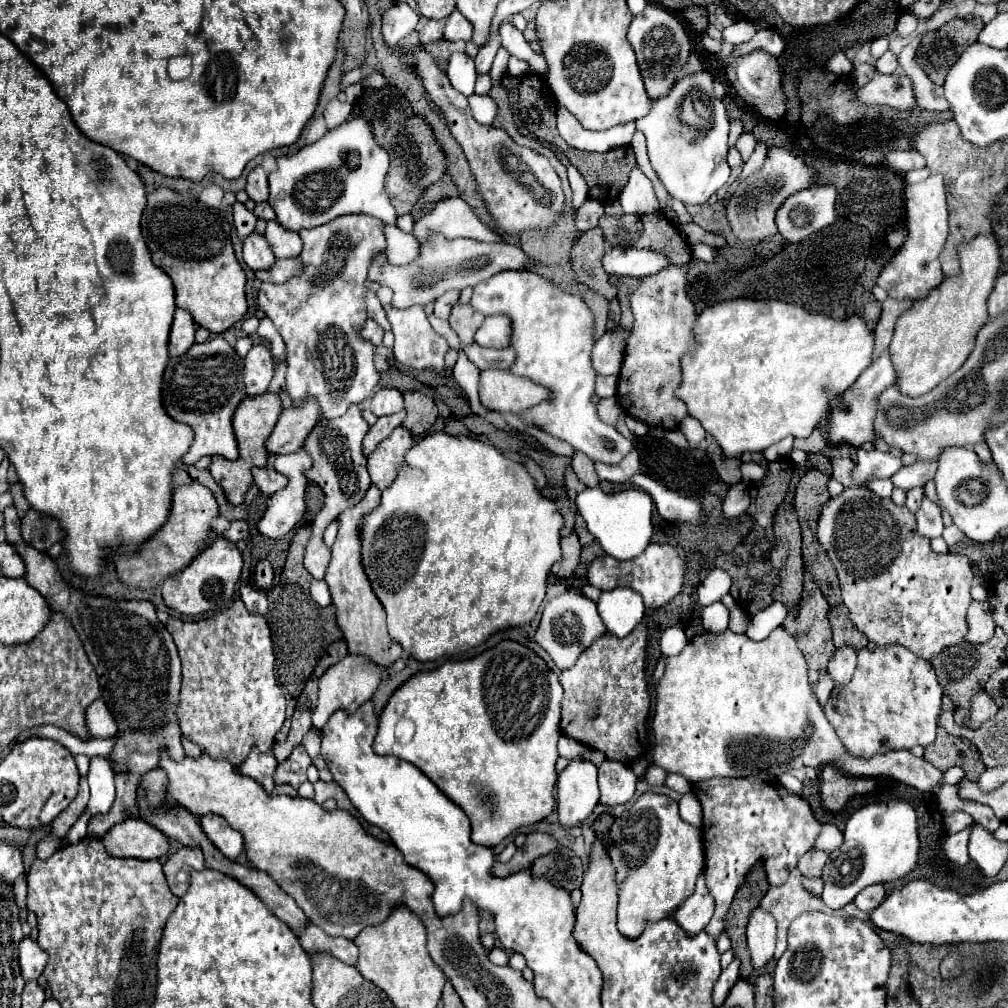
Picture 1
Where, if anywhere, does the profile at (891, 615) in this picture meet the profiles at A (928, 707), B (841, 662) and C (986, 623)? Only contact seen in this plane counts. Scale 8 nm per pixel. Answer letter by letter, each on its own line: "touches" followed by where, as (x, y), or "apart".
A: touches (905, 648)
B: apart
C: touches (966, 620)

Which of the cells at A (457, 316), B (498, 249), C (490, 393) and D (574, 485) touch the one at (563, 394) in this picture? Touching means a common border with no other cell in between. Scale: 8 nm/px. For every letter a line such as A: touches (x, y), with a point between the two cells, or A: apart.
A: touches (475, 309)
B: touches (498, 272)
C: touches (536, 383)
D: apart

